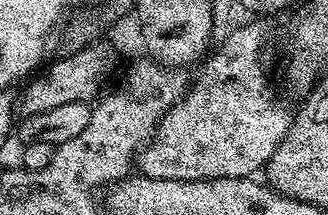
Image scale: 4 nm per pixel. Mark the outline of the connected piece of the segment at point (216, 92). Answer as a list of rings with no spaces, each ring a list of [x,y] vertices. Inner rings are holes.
[[[243,24],[240,28],[235,26],[228,31],[218,45],[219,49],[216,47],[202,61],[198,69],[200,72],[193,76],[187,93],[165,113],[151,143],[138,153],[137,168],[142,175],[158,180],[193,182],[251,178],[266,169],[269,158],[273,158],[273,150],[277,150],[285,134],[289,134],[293,119],[292,109],[282,108],[275,101],[275,92],[267,77],[267,64],[263,61],[263,47],[266,44],[267,32],[259,24]]]

